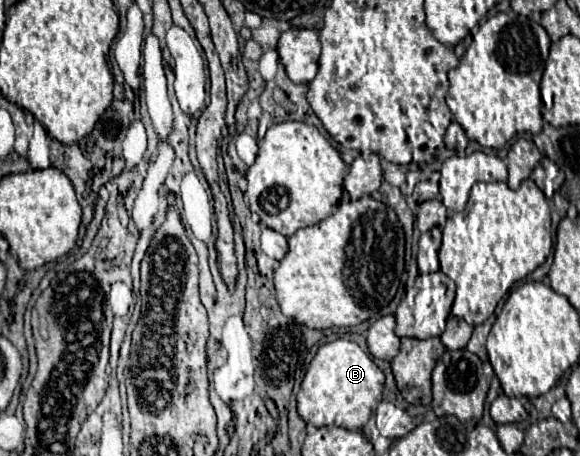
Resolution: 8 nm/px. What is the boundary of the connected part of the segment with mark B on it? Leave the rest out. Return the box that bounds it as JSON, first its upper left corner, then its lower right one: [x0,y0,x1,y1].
[298,339,384,431]

